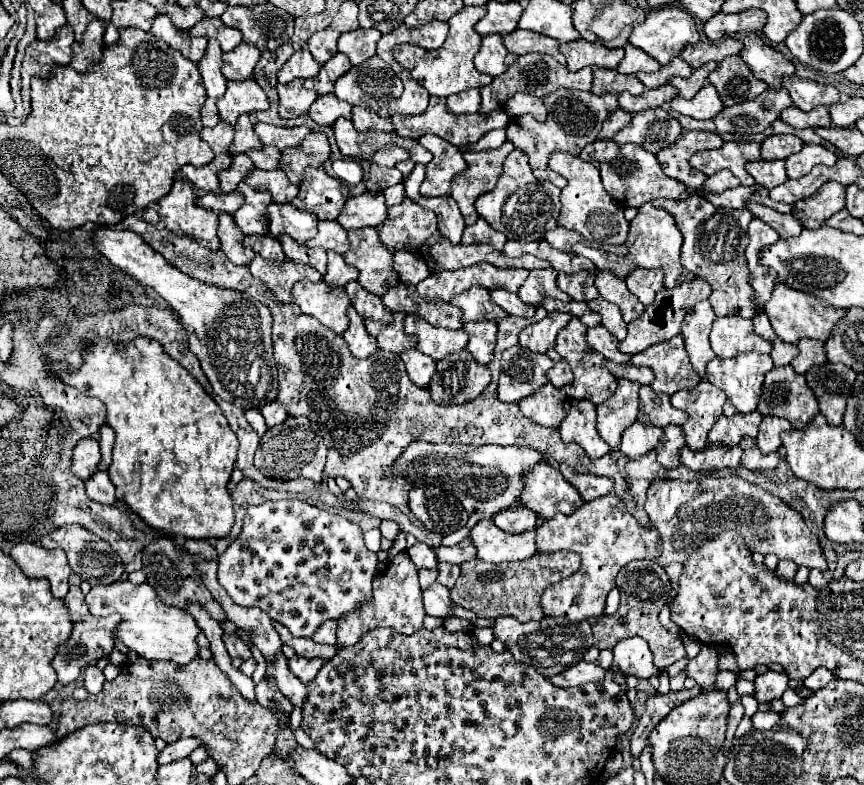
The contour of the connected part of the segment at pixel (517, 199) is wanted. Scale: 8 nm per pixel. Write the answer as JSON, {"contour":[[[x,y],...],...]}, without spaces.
{"contour":[[[512,150],[504,162],[504,172],[496,184],[496,190],[482,194],[476,200],[476,210],[492,228],[502,232],[508,240],[540,242],[548,230],[558,226],[560,216],[560,188],[550,182],[534,178],[528,158],[520,150]]]}

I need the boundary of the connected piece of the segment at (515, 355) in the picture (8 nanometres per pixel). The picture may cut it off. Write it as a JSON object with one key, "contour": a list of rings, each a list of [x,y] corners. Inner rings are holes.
{"contour":[[[512,346],[502,354],[502,370],[498,380],[498,398],[502,402],[520,402],[528,394],[548,384],[548,370],[554,362],[546,354],[530,352],[522,346]]]}

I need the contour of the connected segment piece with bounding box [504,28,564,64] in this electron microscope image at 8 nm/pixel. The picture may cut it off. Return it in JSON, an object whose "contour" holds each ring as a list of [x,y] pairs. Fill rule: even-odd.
{"contour":[[[514,30],[512,34],[504,36],[504,46],[508,52],[512,54],[528,54],[528,52],[542,52],[542,54],[550,54],[554,56],[560,64],[564,64],[564,56],[560,52],[560,42],[550,38],[550,36],[544,36],[544,34],[538,34],[538,32],[530,32],[530,30]]]}

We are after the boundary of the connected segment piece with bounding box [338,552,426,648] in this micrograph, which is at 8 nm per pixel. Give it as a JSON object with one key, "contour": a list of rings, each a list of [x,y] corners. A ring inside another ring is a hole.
{"contour":[[[406,552],[394,556],[388,570],[378,572],[372,582],[372,600],[360,604],[356,610],[338,618],[338,646],[354,646],[366,632],[374,628],[392,628],[400,634],[412,634],[422,628],[426,618],[422,590],[418,584],[418,568]]]}

